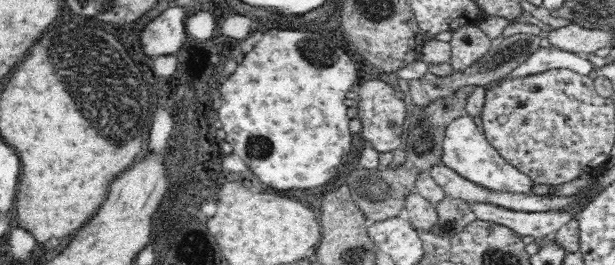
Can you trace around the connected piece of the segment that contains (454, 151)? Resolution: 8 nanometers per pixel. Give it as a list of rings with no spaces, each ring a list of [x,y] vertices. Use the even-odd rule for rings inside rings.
[[[468,115],[454,119],[447,127],[441,161],[456,173],[466,176],[482,186],[492,188],[492,190],[532,193],[530,189],[534,183],[531,182],[531,179],[505,161],[485,135],[480,133],[476,121]]]

